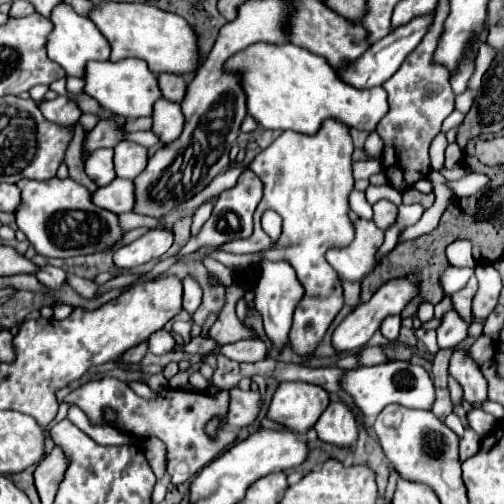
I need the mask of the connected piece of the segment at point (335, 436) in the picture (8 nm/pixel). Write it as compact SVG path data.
M331 402L317 420L315 430L319 434L319 440L337 446L353 446L357 440L355 416L343 402Z

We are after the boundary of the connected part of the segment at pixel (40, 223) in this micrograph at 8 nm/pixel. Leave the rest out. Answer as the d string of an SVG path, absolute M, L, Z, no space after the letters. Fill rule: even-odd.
M65 178L53 180L19 180L23 204L15 212L19 230L25 232L27 240L35 246L35 250L49 258L71 258L83 254L95 254L113 250L121 238L123 228L119 224L117 214L103 210L93 204L93 194L79 182Z

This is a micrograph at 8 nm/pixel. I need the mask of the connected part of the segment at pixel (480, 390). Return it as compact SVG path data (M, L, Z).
M453 348L449 374L461 384L463 396L469 404L479 404L487 398L487 380L483 378L477 362L469 356L465 348Z

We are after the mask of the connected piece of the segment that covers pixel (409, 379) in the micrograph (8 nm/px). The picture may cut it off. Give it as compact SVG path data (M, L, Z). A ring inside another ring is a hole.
M389 360L383 364L375 364L375 366L353 368L345 374L343 388L353 396L355 404L361 408L361 412L367 418L375 418L385 406L395 404L395 402L401 406L407 406L407 408L431 410L433 396L435 396L433 380L425 372L425 368L411 364L411 362L401 362L401 360Z

